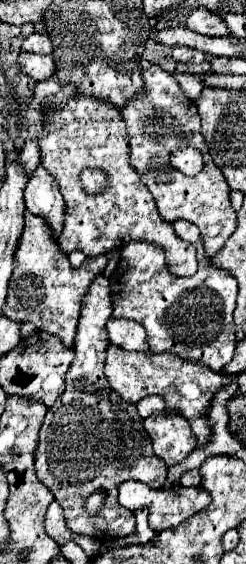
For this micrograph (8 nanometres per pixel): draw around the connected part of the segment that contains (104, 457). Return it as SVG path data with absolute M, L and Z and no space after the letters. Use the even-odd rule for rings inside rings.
M104 275L96 277L88 287L82 301L82 313L76 333L76 357L66 373L66 391L48 409L44 425L40 429L40 441L36 449L36 473L38 479L54 493L56 501L64 509L66 525L74 533L90 535L98 541L112 541L134 533L134 513L122 509L118 503L118 487L128 479L142 481L150 487L162 487L168 475L168 467L152 453L152 441L144 431L142 419L136 413L136 405L122 401L104 377L104 357L110 345L104 323L112 317L110 287ZM104 491L106 501L100 513L90 515L84 509L88 495Z

